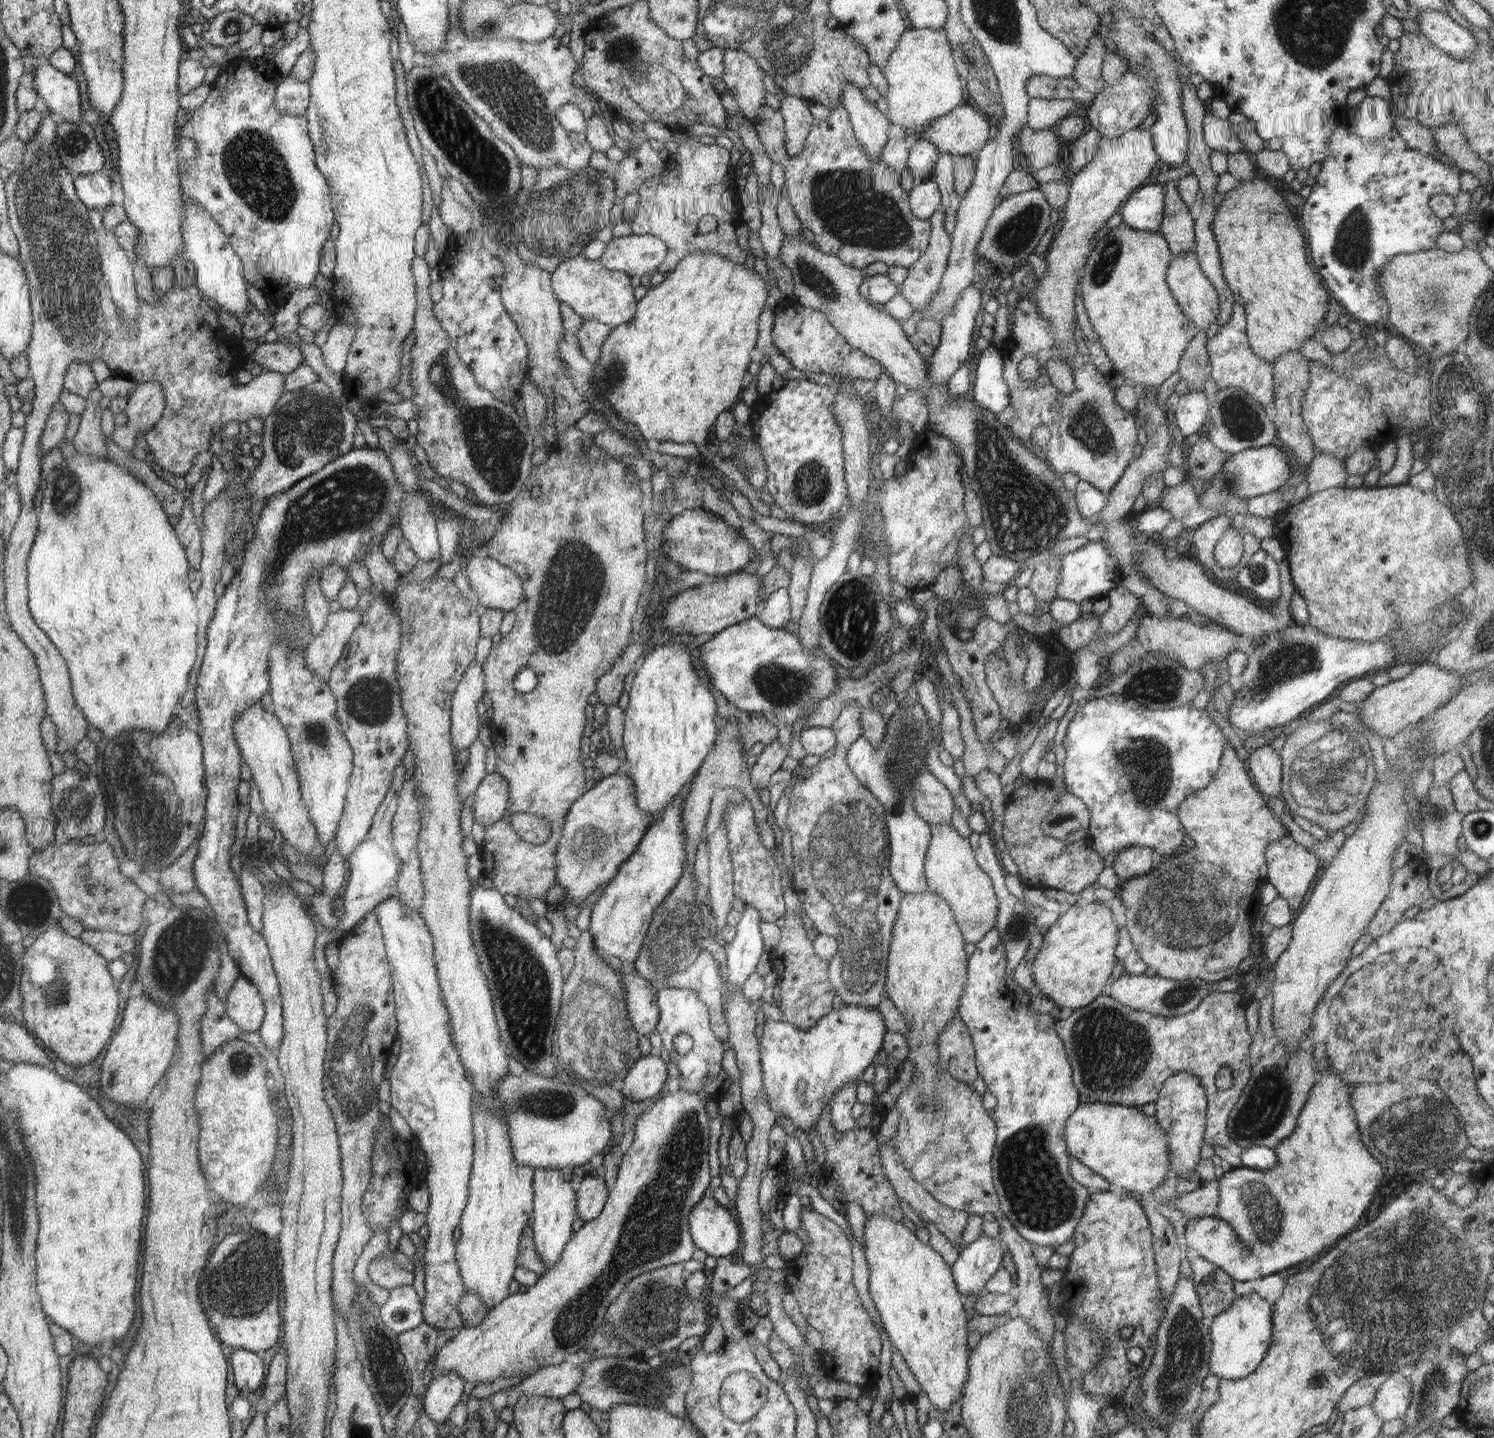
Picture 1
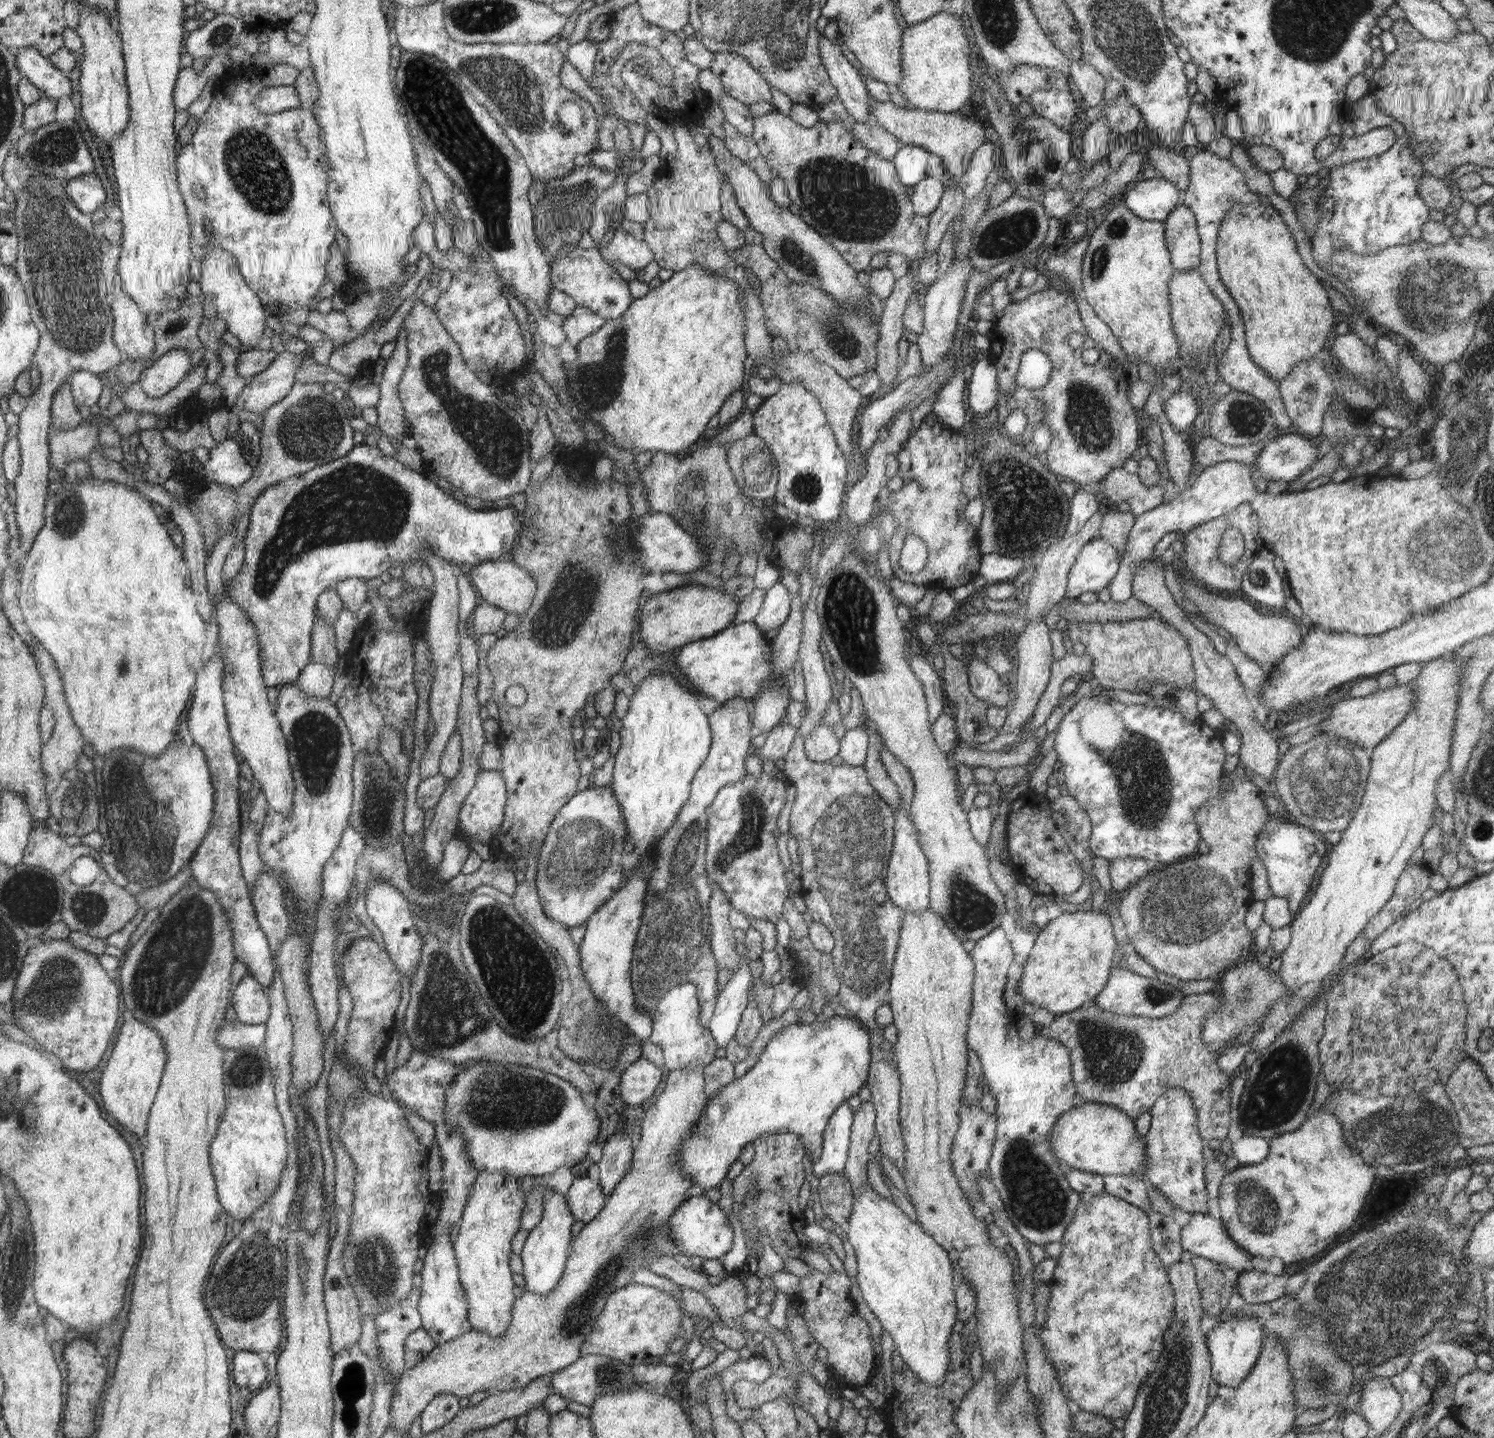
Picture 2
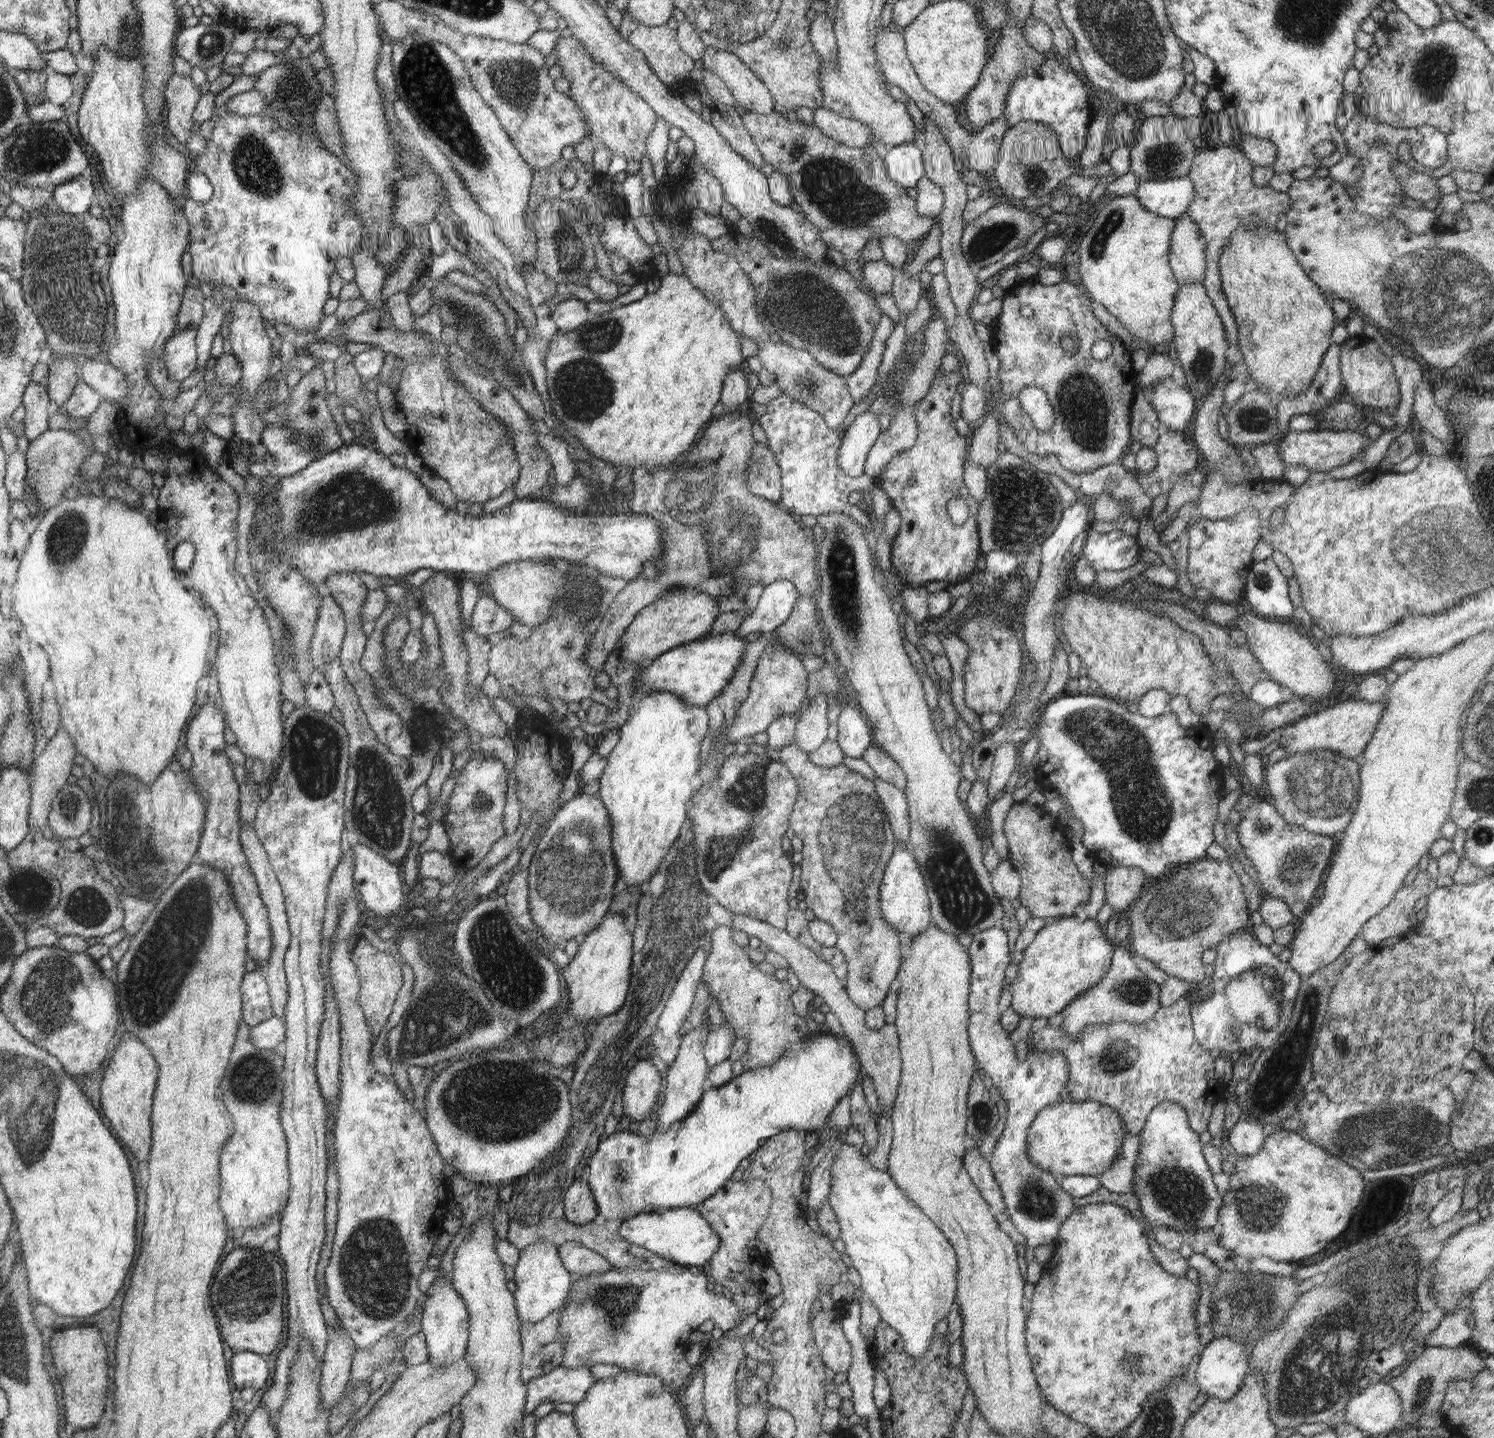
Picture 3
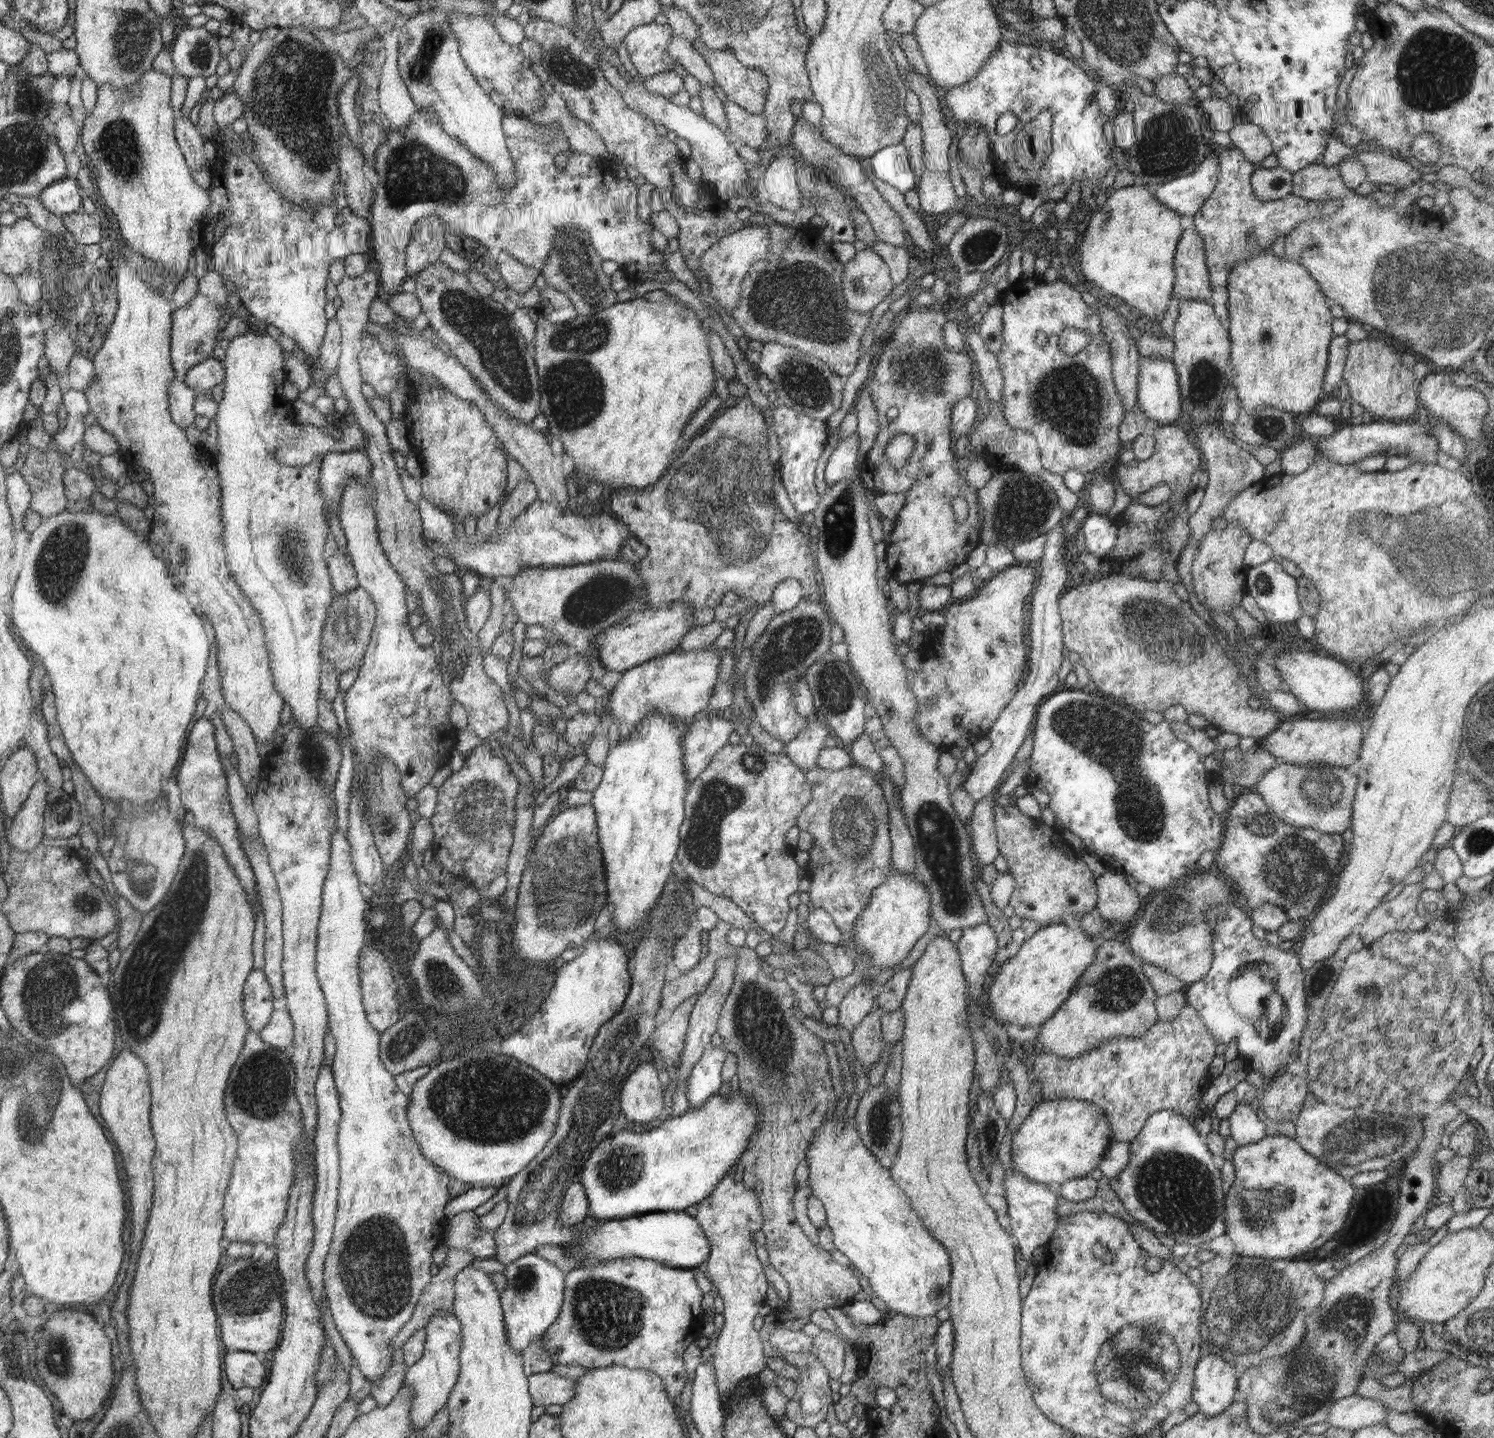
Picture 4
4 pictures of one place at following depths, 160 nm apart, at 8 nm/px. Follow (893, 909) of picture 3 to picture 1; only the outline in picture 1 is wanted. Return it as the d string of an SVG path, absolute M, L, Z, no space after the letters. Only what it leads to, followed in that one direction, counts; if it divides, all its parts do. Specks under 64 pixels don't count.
M916 701L912 705L899 707L886 724L887 733L879 746L872 744L863 734L849 748L846 760L850 768L870 788L886 808L889 831L889 871L896 886L904 894L922 894L929 888L925 877L925 854L931 839L931 826L913 807L909 794L911 782L920 769L926 769L924 757L935 745L931 734L932 723L926 711Z

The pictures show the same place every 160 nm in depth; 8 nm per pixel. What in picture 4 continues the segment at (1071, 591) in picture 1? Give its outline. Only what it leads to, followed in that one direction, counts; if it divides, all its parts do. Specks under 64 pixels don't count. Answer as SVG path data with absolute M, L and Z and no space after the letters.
M1096 512L1087 515L1080 532L1087 550L1098 558L1106 556L1117 541L1115 520Z

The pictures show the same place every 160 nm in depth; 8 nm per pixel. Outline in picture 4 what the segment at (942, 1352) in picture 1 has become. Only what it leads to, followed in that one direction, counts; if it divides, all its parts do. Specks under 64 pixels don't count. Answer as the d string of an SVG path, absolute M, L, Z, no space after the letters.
M845 1111L840 1120L826 1120L826 1124L822 1124L818 1134L810 1141L806 1156L808 1186L825 1208L835 1249L851 1260L858 1275L868 1278L872 1290L886 1303L890 1312L924 1318L935 1316L938 1310L946 1307L950 1300L951 1279L948 1251L927 1231L889 1169L863 1143L856 1128L855 1116L848 1116Z

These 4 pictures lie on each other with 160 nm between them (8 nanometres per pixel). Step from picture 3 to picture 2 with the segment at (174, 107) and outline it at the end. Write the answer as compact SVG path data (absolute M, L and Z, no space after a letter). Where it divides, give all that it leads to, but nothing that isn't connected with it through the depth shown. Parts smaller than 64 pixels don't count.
M192 67L181 70L177 76L176 90L174 91L174 101L178 111L184 111L198 100L207 86L208 74L203 71L195 71Z

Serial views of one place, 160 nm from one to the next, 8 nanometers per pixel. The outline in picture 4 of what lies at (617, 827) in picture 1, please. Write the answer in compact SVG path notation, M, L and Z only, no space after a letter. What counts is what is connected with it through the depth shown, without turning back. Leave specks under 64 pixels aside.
M590 802L560 811L540 829L526 868L523 870L513 910L512 954L518 960L522 962L525 960L526 964L548 962L564 954L568 948L584 947L586 940L592 936L592 930L595 930L594 920L600 914L602 906L607 904L606 891L608 891L596 820L596 812Z

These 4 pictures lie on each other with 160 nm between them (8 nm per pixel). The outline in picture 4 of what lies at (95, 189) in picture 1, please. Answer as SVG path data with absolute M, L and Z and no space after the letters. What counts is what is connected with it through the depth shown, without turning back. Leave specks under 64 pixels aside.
M64 178L53 182L46 187L39 195L40 202L46 210L61 217L62 214L70 215L80 208L80 194L74 179Z

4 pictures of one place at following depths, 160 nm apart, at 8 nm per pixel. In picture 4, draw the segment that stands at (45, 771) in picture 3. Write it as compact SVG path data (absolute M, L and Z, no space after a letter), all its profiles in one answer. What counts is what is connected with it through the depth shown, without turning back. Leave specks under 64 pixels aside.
M39 774L32 794L25 800L24 806L11 818L10 826L6 829L6 842L16 851L34 851L44 838L45 808L47 794L51 788L45 778Z

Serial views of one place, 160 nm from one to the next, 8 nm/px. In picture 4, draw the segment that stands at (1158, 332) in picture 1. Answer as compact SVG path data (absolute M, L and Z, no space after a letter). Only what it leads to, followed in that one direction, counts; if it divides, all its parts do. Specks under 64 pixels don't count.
M1129 185L1115 190L1105 200L1106 204L1097 207L1092 215L1088 228L1084 232L1084 238L1078 245L1079 262L1076 265L1087 282L1094 283L1107 293L1121 298L1125 304L1129 304L1141 314L1153 321L1162 319L1162 315L1168 308L1173 294L1175 281L1174 255L1180 236L1182 235L1182 217L1168 208L1162 201L1154 196L1154 193L1143 185Z

